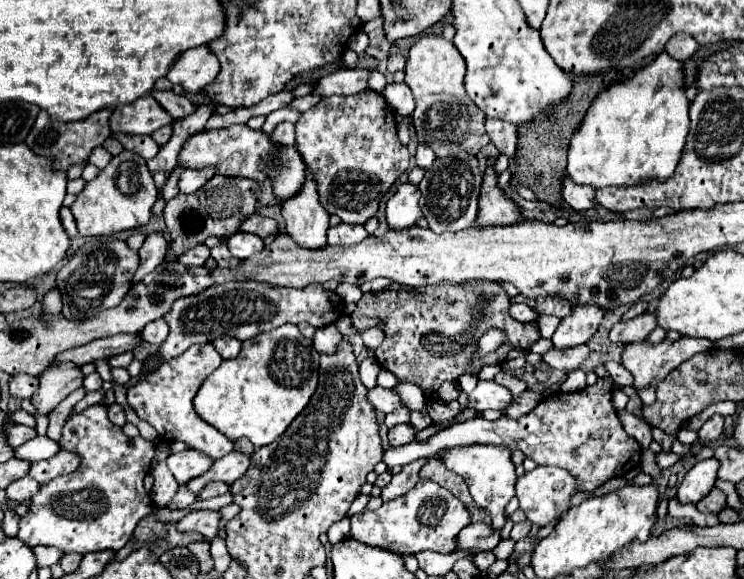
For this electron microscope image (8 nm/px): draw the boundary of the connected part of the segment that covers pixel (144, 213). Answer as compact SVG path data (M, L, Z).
M122 151L116 155L106 169L92 179L86 189L78 195L72 205L74 219L78 223L78 233L82 237L98 237L98 235L112 235L136 227L144 227L152 213L152 205L158 199L158 187L152 181L152 175L146 167L146 159L136 153Z

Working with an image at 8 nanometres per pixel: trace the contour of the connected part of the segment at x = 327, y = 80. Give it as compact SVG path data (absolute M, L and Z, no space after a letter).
M338 69L314 85L314 95L330 97L330 95L356 95L368 87L368 71L366 69Z

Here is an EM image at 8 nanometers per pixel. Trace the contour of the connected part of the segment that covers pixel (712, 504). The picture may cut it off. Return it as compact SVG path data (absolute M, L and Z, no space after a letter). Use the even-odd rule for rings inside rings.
M712 489L702 501L696 503L696 509L700 513L718 513L726 507L726 495L720 491L720 489Z

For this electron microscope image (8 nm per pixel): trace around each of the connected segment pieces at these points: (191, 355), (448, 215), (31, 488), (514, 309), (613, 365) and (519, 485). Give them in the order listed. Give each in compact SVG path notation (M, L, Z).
M194 345L188 351L184 351L178 359L172 359L168 363L164 363L158 371L154 371L144 383L134 385L128 389L128 403L134 407L136 415L150 423L158 435L164 441L182 441L186 443L186 447L196 449L204 455L208 455L212 461L228 455L232 451L232 441L226 439L220 431L216 431L212 425L208 425L206 421L202 421L194 407L192 407L192 399L196 395L196 391L200 389L202 381L214 373L218 369L218 365L222 363L220 353L210 345Z
M458 153L456 157L436 159L432 169L426 171L424 179L420 181L420 209L430 225L432 231L460 231L472 227L478 217L478 197L480 197L482 177L478 173L478 161L474 155Z
M26 475L26 477L10 483L10 487L6 487L6 495L8 495L10 499L14 499L14 501L24 503L24 501L32 499L32 497L38 493L38 487L40 487L40 485L38 485L32 477Z
M512 303L510 305L510 315L516 319L516 321L522 321L522 323L530 323L530 321L536 321L536 313L532 311L530 305L526 303Z
M606 361L606 363L604 363L604 367L606 367L606 371L610 373L612 381L614 381L614 383L618 383L620 387L624 387L624 385L632 385L632 383L634 383L632 375L630 375L630 373L622 367L622 363L616 363L616 361Z
M536 467L530 473L524 473L516 481L516 497L520 499L520 509L524 509L528 521L536 527L546 527L550 523L558 523L562 515L570 511L570 499L578 493L578 481L568 471L560 467Z

